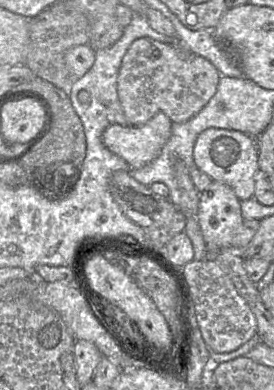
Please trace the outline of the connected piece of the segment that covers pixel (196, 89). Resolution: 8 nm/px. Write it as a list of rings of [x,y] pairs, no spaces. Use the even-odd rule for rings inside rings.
[[[138,38],[132,42],[125,55],[117,78],[117,94],[127,124],[143,126],[158,113],[164,113],[172,123],[183,123],[191,119],[209,102],[217,91],[221,74],[202,56],[182,56],[177,48],[152,38]]]

